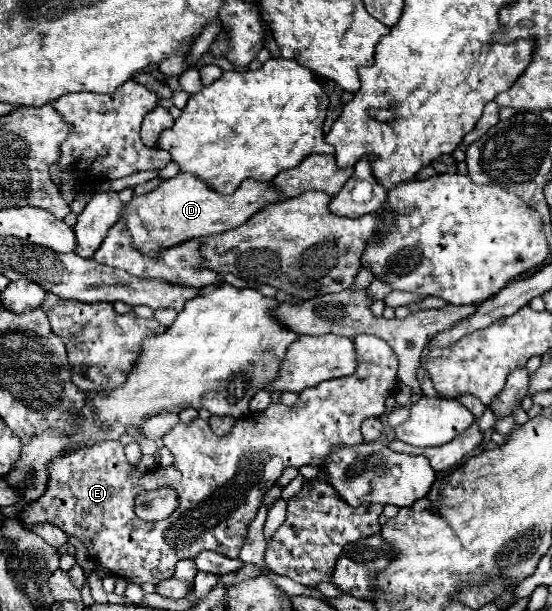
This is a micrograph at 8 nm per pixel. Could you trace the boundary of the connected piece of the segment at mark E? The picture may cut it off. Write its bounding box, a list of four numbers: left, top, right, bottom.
[20,336,398,584]

